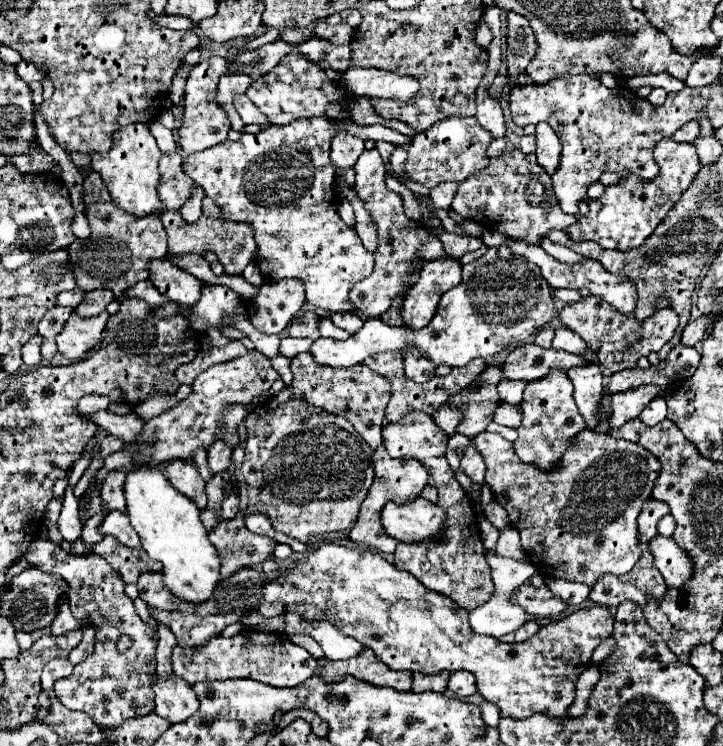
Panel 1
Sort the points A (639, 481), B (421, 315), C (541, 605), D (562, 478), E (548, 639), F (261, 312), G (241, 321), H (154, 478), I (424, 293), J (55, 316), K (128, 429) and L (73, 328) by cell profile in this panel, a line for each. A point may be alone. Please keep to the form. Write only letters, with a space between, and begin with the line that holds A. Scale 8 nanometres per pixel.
A D
B I
C
E
F
G
H
J
K
L

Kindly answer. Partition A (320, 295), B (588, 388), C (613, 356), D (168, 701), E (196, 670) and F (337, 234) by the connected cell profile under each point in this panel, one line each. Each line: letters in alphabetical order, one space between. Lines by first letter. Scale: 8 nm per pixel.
A F
B
C
D
E

